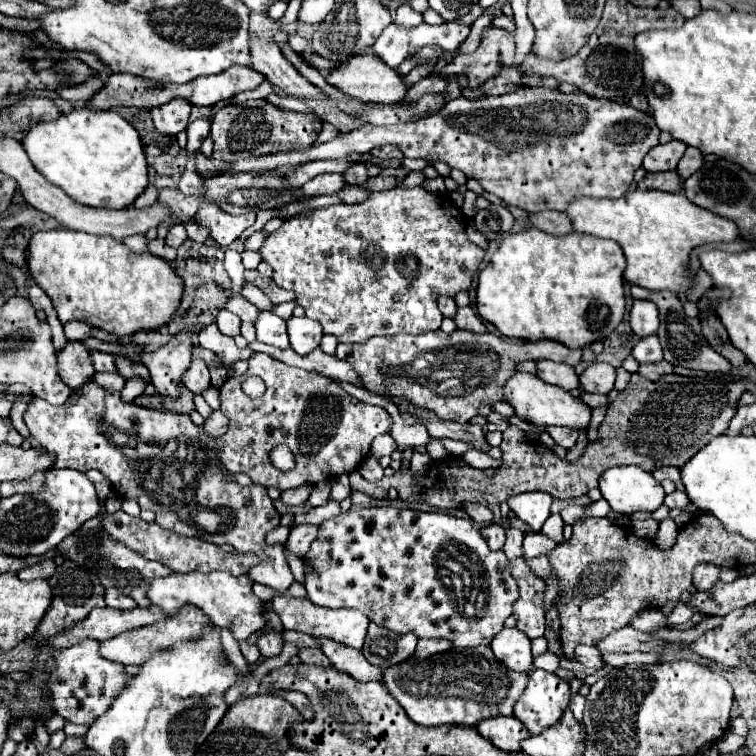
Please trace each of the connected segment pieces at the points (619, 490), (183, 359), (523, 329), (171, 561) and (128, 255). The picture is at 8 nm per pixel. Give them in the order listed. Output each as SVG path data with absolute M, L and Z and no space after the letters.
M636 465L610 467L600 477L598 489L610 503L612 511L622 515L632 515L636 511L656 511L664 501L662 485L652 477L652 473Z
M186 329L174 335L158 351L144 353L144 365L148 367L150 379L160 395L178 397L178 383L192 361L192 337L194 333Z
M536 227L520 233L508 233L494 251L492 261L478 277L476 309L482 319L490 321L506 337L526 341L552 339L570 349L578 349L592 341L606 339L622 321L626 309L622 287L624 267L626 261L616 241L584 233L568 233L556 237Z
M116 511L112 515L104 513L102 525L104 525L104 531L112 539L122 541L126 547L134 549L136 553L144 555L146 559L160 561L160 563L164 563L166 567L170 567L172 571L178 571L178 573L188 573L188 571L202 571L202 573L228 571L228 573L232 573L232 575L238 577L238 575L246 575L256 563L260 563L258 555L248 555L248 553L238 553L238 551L226 553L226 551L222 551L214 543L208 543L204 539L194 539L194 537L178 535L174 531L162 529L156 523L146 523L140 517L130 517L124 511Z
M70 229L34 233L28 245L26 265L34 283L40 285L52 299L54 311L62 323L78 319L90 323L92 327L116 333L118 337L132 335L138 329L158 329L160 325L166 325L176 313L184 291L184 281L174 273L166 259L148 251L132 253L122 241L112 237L96 237Z

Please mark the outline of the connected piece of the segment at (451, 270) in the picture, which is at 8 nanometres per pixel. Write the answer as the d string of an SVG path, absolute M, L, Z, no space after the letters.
M396 185L386 191L372 191L366 201L360 205L330 205L330 207L320 207L314 209L310 215L294 215L290 219L284 219L282 227L276 229L274 233L268 235L264 245L260 247L262 261L266 261L274 269L274 281L282 289L290 289L296 293L298 305L306 309L306 317L320 321L324 333L330 333L338 337L340 343L362 343L374 335L396 335L396 333L410 333L410 335L420 335L428 331L440 329L442 323L442 313L436 307L436 295L456 295L458 291L464 291L472 283L472 275L476 273L478 265L484 259L484 249L478 245L470 243L466 233L464 233L464 221L460 209L448 199L448 197L438 197L434 193L428 193L424 187L402 187Z

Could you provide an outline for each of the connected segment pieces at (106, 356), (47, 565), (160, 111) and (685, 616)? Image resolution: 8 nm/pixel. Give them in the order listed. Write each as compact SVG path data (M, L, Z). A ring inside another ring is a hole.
M90 351L90 359L96 371L116 371L114 369L114 357L110 353L102 353L102 351Z
M42 559L42 561L38 561L36 565L24 567L24 569L18 573L18 577L20 577L22 581L32 581L32 579L48 579L48 577L54 573L54 569L56 569L54 559Z
M172 99L170 103L162 107L154 107L150 111L154 127L162 135L176 135L186 129L188 119L190 119L190 109L192 105L188 103L188 99Z
M678 603L676 607L674 607L674 611L668 615L668 621L672 623L672 627L674 625L682 625L682 623L686 623L686 621L690 621L694 615L698 615L700 611L696 611L694 607L690 607L688 603Z

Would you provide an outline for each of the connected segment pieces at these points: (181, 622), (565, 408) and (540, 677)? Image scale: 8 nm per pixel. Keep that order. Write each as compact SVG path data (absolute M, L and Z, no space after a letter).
M184 605L184 607L180 607L180 611L176 615L162 619L162 623L154 623L154 625L148 625L148 627L138 627L138 629L132 629L132 631L124 631L124 633L108 639L108 641L102 641L100 643L100 655L108 661L116 661L116 663L122 663L122 665L138 665L144 659L148 659L148 655L156 649L170 647L176 641L194 639L196 635L200 635L202 625L206 625L206 623L210 623L210 619L198 607Z
M516 371L512 375L512 379L508 379L508 383L504 383L504 401L514 407L514 413L520 419L524 419L532 425L542 425L542 427L566 425L566 427L586 429L590 423L590 407L588 405L584 405L578 397L572 397L564 389L550 385L550 383L544 383L534 373Z
M534 669L524 693L514 705L514 717L522 721L532 735L538 735L542 729L560 721L568 701L568 681L560 679L556 673Z

